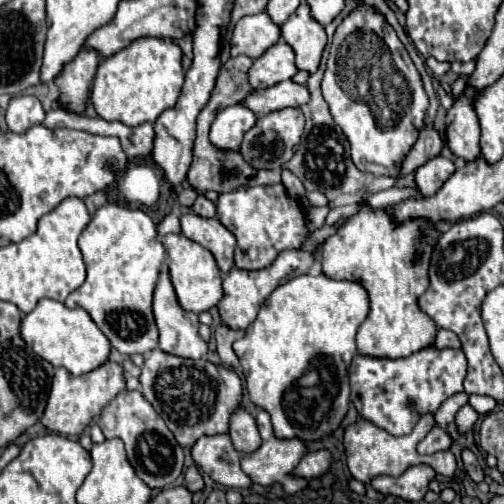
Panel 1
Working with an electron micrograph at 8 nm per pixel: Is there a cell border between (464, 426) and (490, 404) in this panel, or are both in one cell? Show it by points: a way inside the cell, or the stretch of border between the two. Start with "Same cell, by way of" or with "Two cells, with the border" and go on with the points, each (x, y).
Two cells, with the border (468, 402), (479, 413), (479, 416), (481, 418)

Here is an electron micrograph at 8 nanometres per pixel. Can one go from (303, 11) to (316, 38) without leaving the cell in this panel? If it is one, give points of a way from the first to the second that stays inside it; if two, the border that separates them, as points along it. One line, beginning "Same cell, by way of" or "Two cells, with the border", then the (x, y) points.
Same cell, by way of (307, 38)

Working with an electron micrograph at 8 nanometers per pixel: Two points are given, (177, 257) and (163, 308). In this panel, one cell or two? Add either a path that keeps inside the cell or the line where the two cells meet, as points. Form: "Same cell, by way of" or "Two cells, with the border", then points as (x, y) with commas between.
Two cells, with the border (165, 264), (167, 264), (167, 270), (170, 272), (170, 279), (174, 286), (175, 294), (178, 296), (179, 306), (182, 306), (183, 310), (199, 314)

